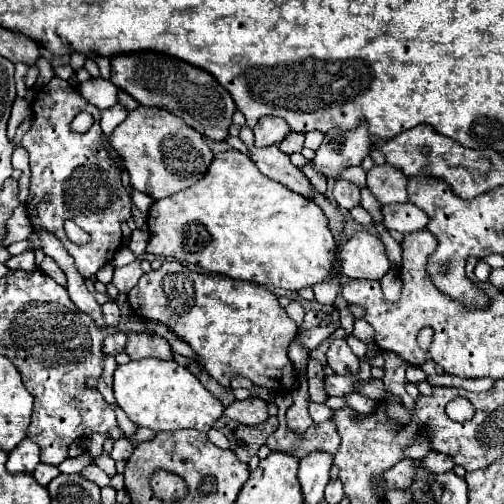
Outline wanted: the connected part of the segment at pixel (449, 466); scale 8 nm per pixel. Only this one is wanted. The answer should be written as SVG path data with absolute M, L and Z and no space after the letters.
M428 453L424 459L420 459L422 469L430 471L430 473L450 473L454 471L454 461L448 455L440 455L440 453Z

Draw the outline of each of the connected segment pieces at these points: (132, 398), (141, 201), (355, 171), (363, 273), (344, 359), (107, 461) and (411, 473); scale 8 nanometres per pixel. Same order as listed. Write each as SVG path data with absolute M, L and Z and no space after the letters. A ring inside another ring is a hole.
M140 359L118 365L114 371L114 397L130 421L152 431L198 429L206 433L224 411L222 401L204 389L204 385L176 361Z
M130 185L130 189L131 189L131 200L133 204L142 213L148 214L150 210L150 206L152 205L154 200L150 196L146 195L145 193L142 193L134 189L131 185Z
M346 167L340 171L340 177L344 179L350 179L352 183L356 183L358 187L364 187L366 185L366 173L362 167Z
M356 231L340 249L340 269L350 279L382 279L392 265L378 235Z
M336 339L330 343L328 365L334 369L336 375L358 375L360 373L360 359L350 351L350 347L346 345L346 339Z
M98 456L95 458L95 463L98 465L103 471L106 471L110 478L114 477L117 474L115 461L110 456Z
M404 459L390 467L384 473L384 481L388 489L406 489L416 481L418 469L414 469L414 459Z

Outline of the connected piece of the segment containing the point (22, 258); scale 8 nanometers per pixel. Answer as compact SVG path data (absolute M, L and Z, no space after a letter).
M24 251L24 253L16 255L16 257L12 257L10 261L6 261L6 265L10 269L22 269L22 271L28 271L28 273L38 271L38 267L34 263L34 251Z

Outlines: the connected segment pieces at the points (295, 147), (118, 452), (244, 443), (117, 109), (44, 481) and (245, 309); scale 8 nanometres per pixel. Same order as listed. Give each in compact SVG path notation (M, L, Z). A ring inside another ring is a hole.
M290 131L286 139L278 143L278 149L282 149L284 153L296 153L302 151L302 147L304 147L304 133L294 133L294 131Z
M121 438L114 442L113 450L110 456L115 461L128 460L134 451L134 445L126 438Z
M224 415L216 423L218 423L218 429L228 437L234 453L238 455L238 459L242 463L248 463L250 457L258 451L258 447L266 441L266 437L278 429L278 417L274 417L274 415L268 417L264 423L254 425L254 427L238 425L238 429L236 429L234 427L236 423Z
M116 103L114 107L102 111L102 123L100 123L100 125L102 125L102 131L104 131L108 142L112 131L114 131L114 127L116 127L126 115L128 115L128 109L126 109L122 103Z
M38 463L38 467L34 469L34 479L42 485L42 487L46 487L54 477L58 477L58 467L52 467L52 465L44 465L44 463Z
M164 261L158 271L148 271L140 277L138 285L128 293L128 303L138 317L154 319L184 339L200 357L202 367L224 387L230 385L234 375L242 375L256 385L264 385L272 393L292 391L296 385L296 375L288 359L288 347L298 331L296 323L278 305L278 299L266 287L222 277L222 275L202 275L190 271L178 261Z

